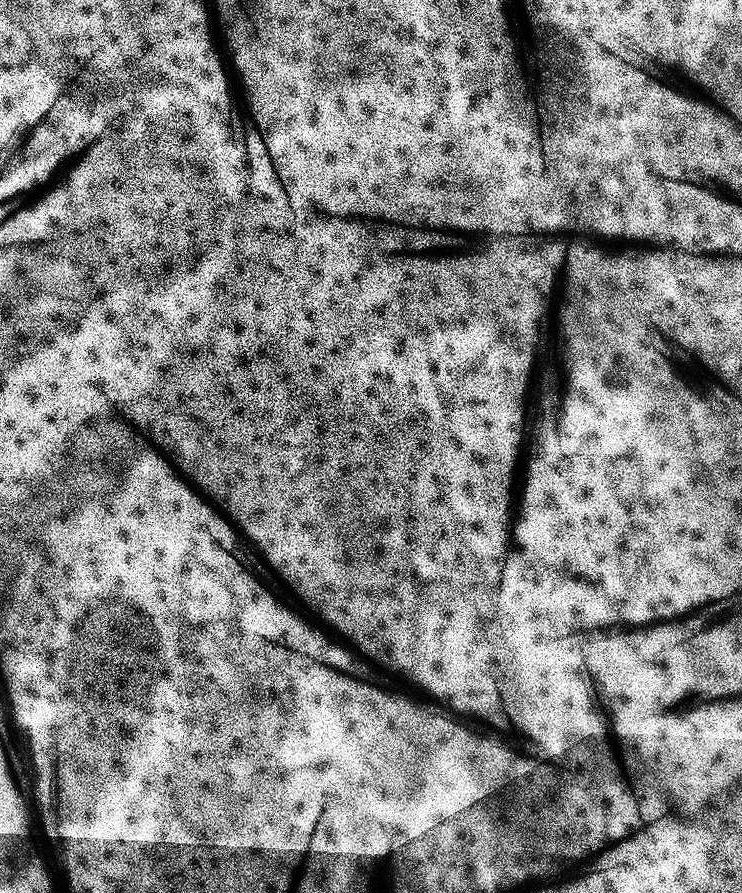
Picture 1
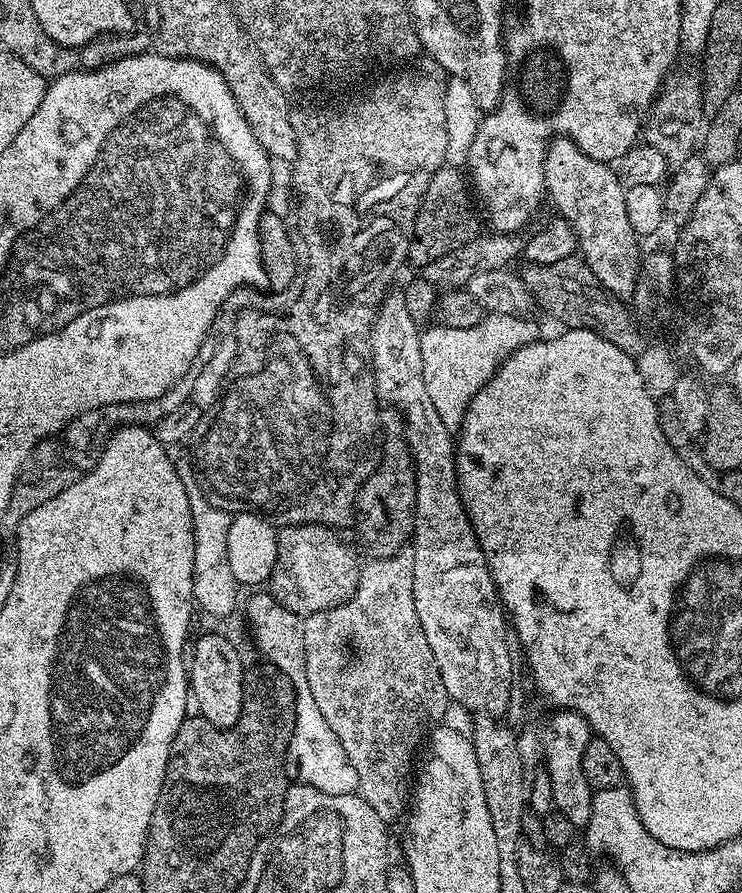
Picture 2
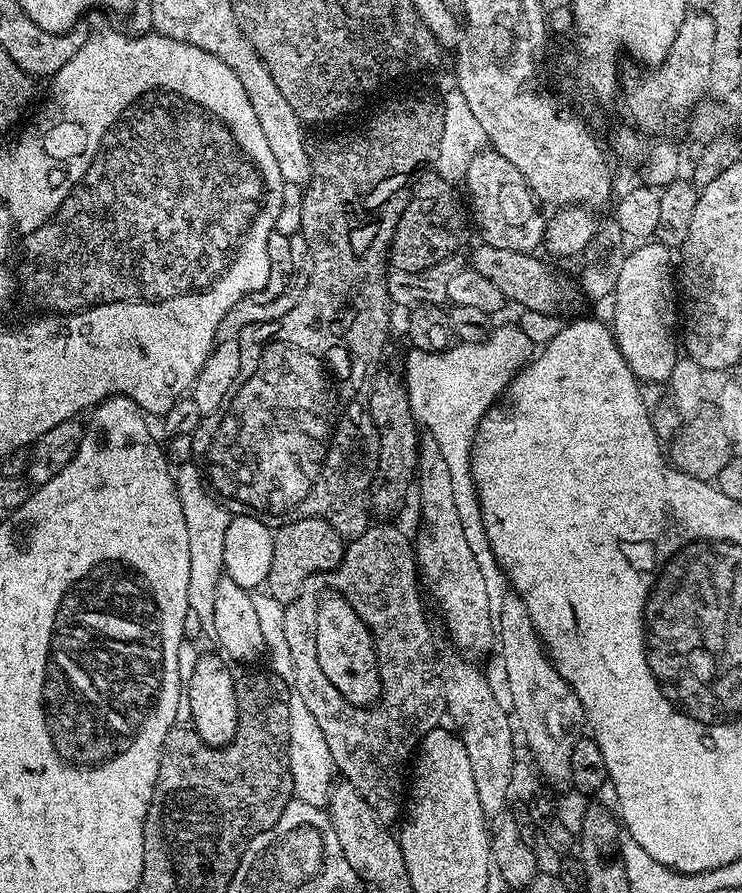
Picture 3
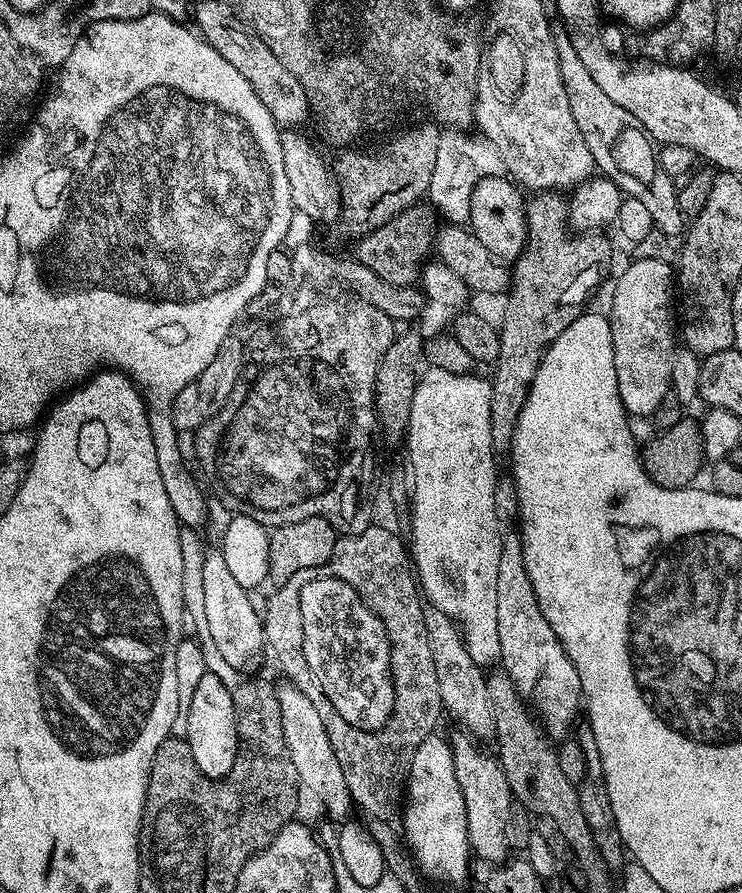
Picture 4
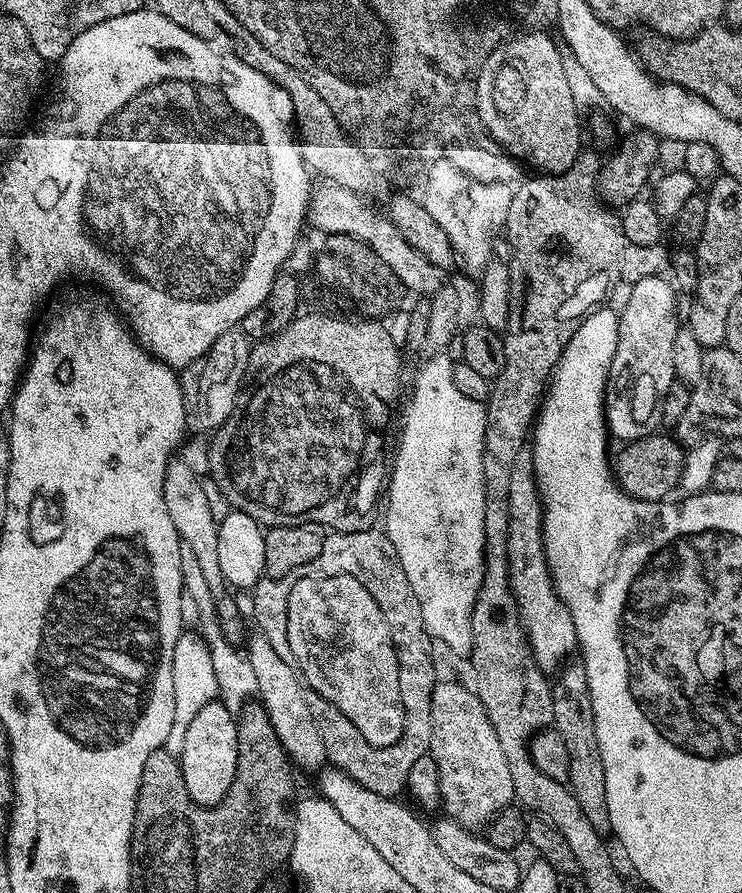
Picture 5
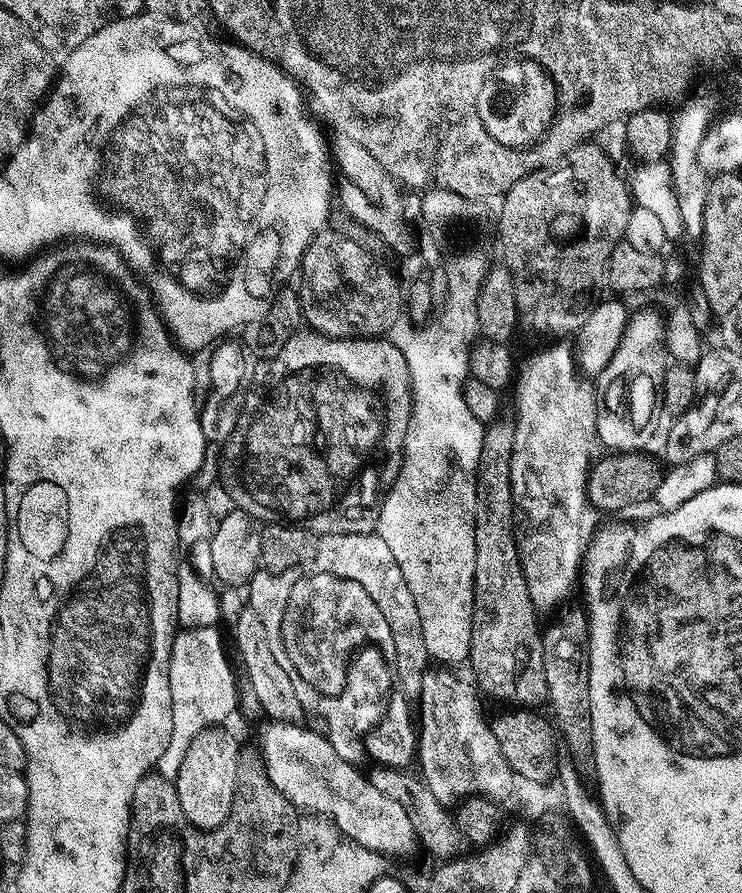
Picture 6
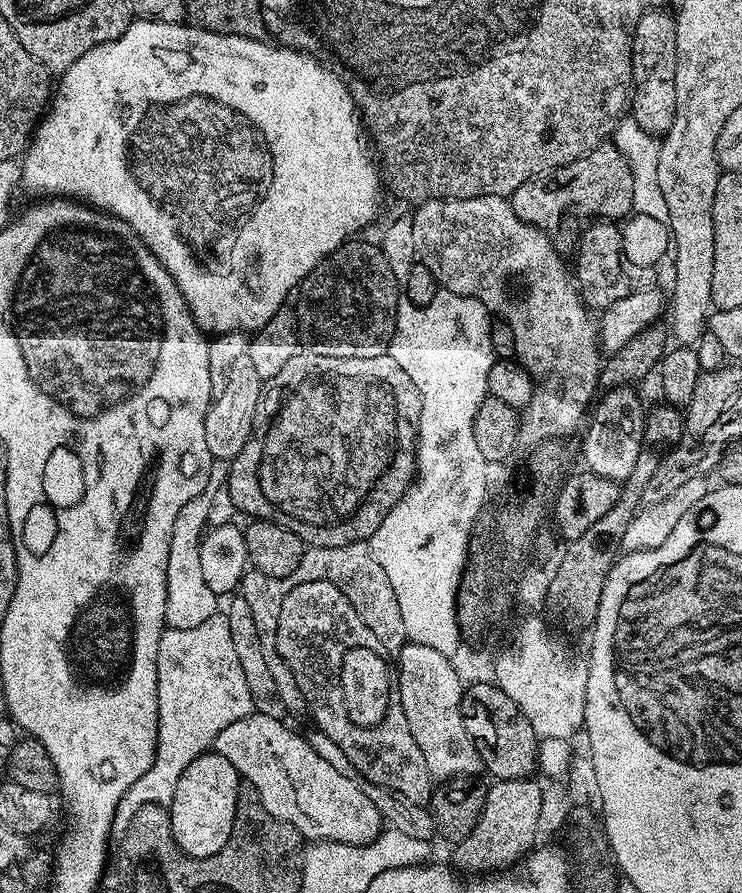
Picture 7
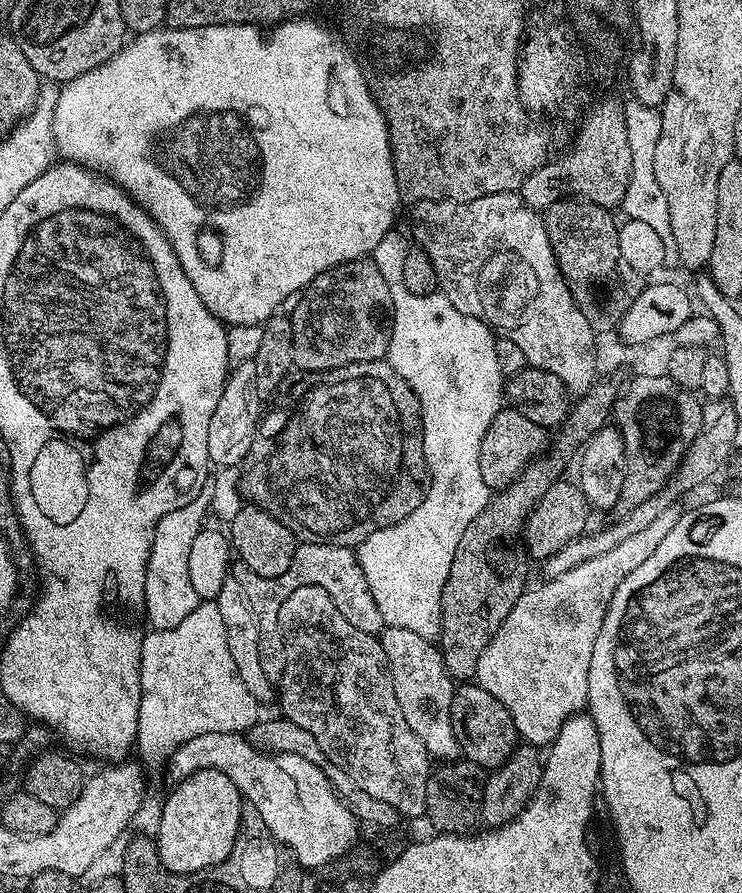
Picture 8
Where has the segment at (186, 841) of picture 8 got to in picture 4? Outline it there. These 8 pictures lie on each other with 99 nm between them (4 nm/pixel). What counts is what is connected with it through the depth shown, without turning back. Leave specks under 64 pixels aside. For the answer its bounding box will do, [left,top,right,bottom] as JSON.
[183,671,238,780]

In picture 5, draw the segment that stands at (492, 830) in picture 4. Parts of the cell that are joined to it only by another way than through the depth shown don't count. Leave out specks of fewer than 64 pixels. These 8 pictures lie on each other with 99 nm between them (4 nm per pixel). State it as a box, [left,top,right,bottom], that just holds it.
[430,679,518,829]

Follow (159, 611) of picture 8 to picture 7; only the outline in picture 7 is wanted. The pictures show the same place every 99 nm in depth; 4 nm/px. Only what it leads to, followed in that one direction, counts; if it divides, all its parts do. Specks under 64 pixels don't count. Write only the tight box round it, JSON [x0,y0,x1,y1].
[164,490,218,630]

